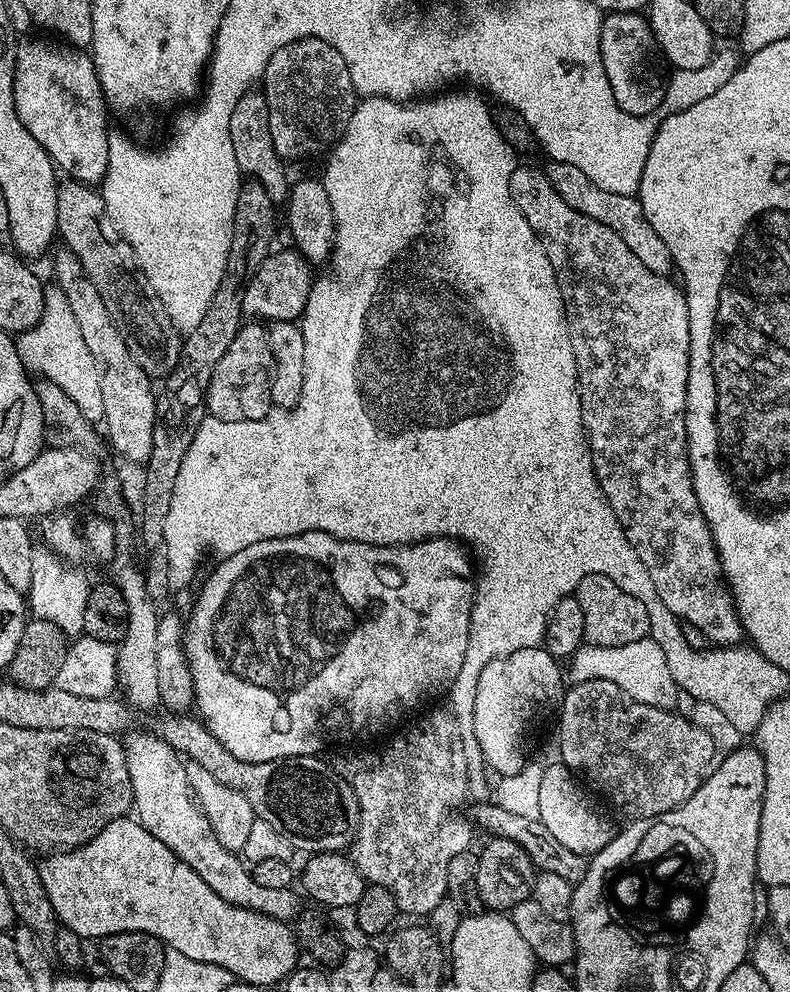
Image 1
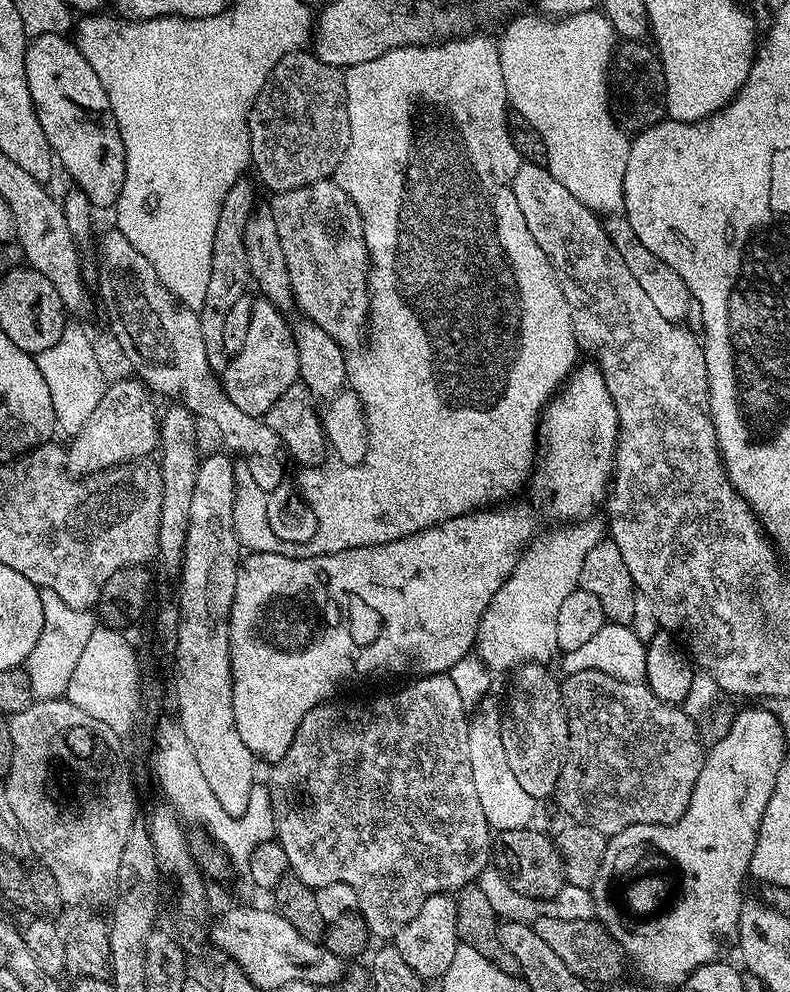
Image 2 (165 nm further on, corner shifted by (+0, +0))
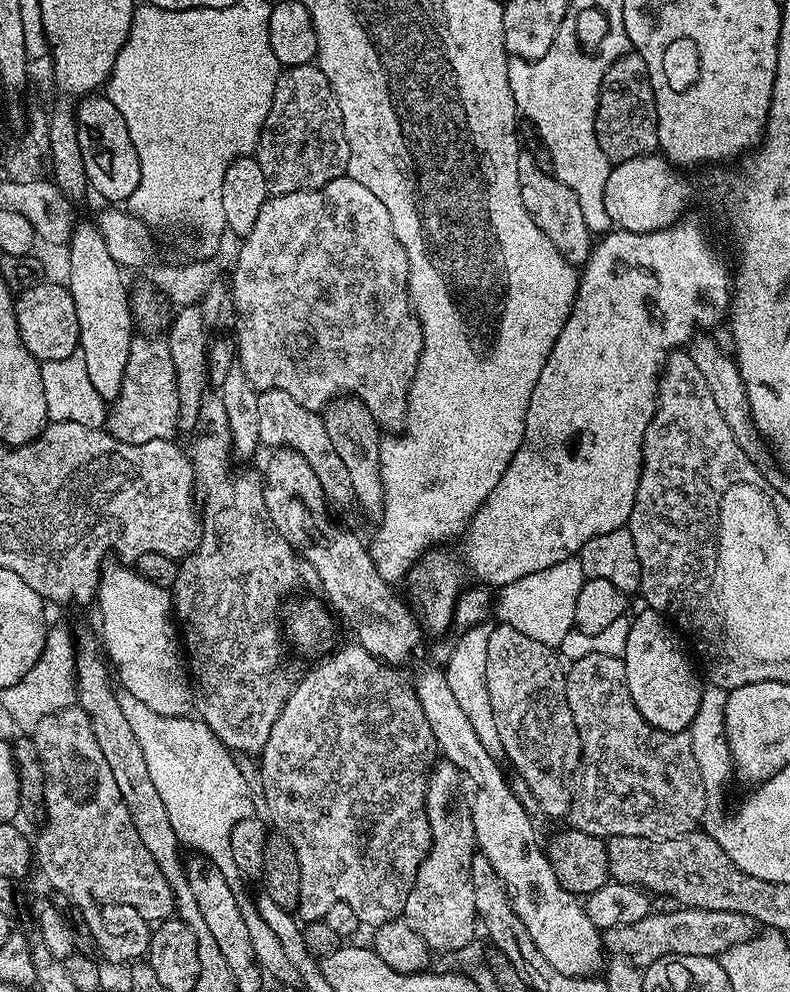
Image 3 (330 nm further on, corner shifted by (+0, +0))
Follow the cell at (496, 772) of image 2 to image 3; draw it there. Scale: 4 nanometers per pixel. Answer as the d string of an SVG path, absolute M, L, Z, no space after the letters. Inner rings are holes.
M485 622L473 628L463 629L459 633L460 641L452 648L448 656L448 668L443 669L446 682L458 706L466 714L470 726L474 726L474 734L478 734L478 742L489 754L497 758L504 756L502 738L498 738L498 725L494 723L494 710L490 706L490 690L486 690L486 646L490 646L490 634L493 625Z

